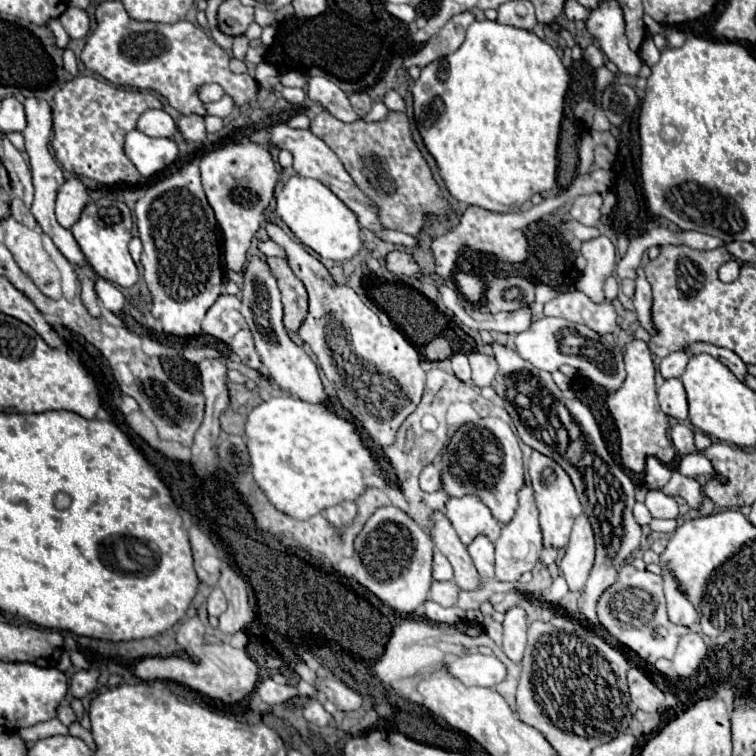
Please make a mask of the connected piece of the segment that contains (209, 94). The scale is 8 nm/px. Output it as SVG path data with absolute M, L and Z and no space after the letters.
M208 84L206 88L200 90L200 98L204 98L204 102L214 102L214 100L218 100L220 95L222 98L225 93L218 84Z

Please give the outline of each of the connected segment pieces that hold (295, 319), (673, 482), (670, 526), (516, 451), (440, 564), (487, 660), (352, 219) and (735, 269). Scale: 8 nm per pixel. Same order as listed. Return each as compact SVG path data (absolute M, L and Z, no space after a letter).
M268 258L270 270L278 280L284 304L284 326L286 330L298 330L308 314L308 294L302 284L282 258Z
M678 470L672 472L672 478L668 482L668 486L662 488L662 492L666 496L680 496L688 502L690 508L698 508L702 504L702 486L696 478L684 476Z
M652 520L650 522L650 528L660 534L672 534L676 530L676 526L678 526L676 520Z
M480 418L476 424L464 424L452 436L446 454L442 456L442 486L450 496L478 494L492 510L500 524L512 520L518 498L516 492L524 484L524 466L518 438L512 428L500 418Z
M438 550L434 552L434 564L432 564L432 576L434 580L452 580L452 566L448 562L448 558L444 558L444 554L440 554Z
M466 654L446 664L446 668L460 678L466 686L482 686L494 688L502 680L506 680L508 670L494 654Z
M292 176L282 192L278 194L276 214L282 218L282 222L294 232L294 236L312 248L322 258L330 260L348 260L354 254L360 252L362 240L360 240L360 224L356 214L328 190L322 182L316 182L312 178Z
M730 260L726 262L724 266L720 266L720 278L738 278L738 272L740 272L740 264L736 260Z

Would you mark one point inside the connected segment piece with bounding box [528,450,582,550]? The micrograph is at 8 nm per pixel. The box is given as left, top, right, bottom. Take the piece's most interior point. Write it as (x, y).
(557, 500)

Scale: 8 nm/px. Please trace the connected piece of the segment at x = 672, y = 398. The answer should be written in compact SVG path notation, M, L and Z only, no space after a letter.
M664 380L664 384L658 388L658 404L664 410L664 414L686 420L688 418L688 400L684 394L684 386L680 380Z

